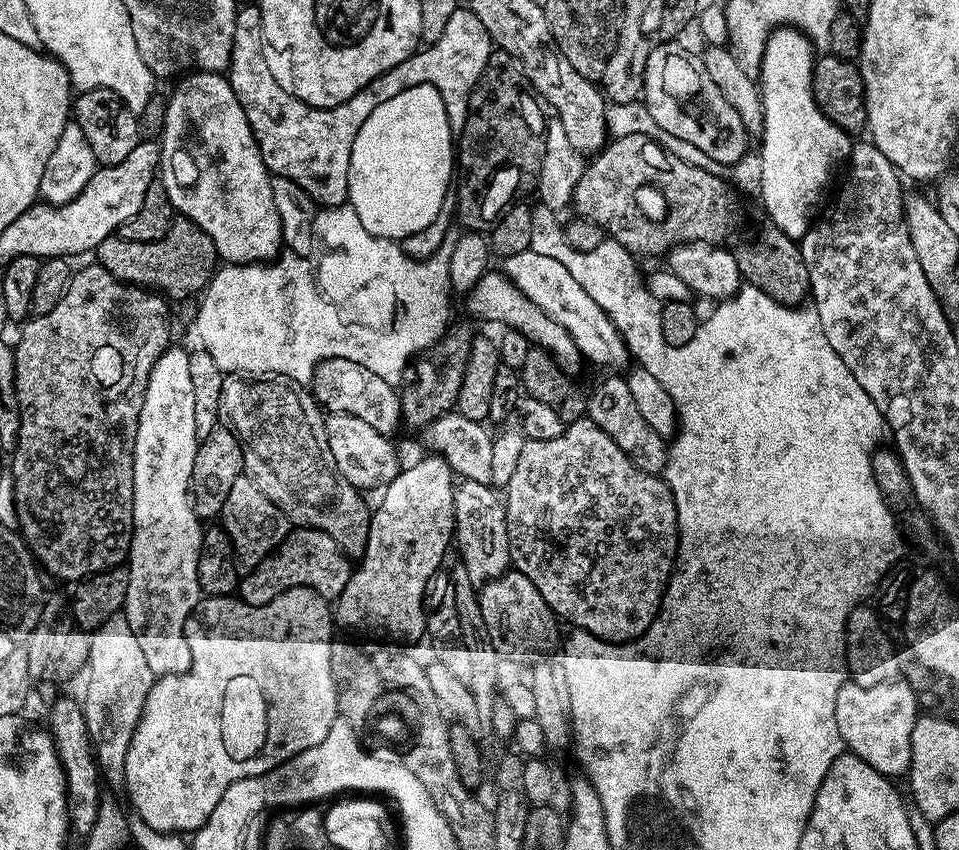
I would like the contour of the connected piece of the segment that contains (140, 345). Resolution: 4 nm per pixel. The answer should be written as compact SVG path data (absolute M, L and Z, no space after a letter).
M101 264L88 266L71 273L68 287L61 300L48 314L33 315L23 325L24 333L20 341L15 341L16 353L16 397L20 403L20 429L16 439L16 448L10 453L12 460L12 490L10 501L17 512L17 529L24 538L29 552L38 561L45 573L57 581L72 580L79 582L89 576L96 576L111 568L121 567L128 559L134 530L134 446L136 445L136 427L154 362L169 347L168 340L168 307L169 301L155 290L140 287L139 284L127 284L125 280L114 278L110 270Z

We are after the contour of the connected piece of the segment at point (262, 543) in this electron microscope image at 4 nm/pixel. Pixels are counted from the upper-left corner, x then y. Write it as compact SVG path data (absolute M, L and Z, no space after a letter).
M245 475L240 476L230 489L230 494L226 494L222 526L232 539L237 565L244 570L251 570L261 564L286 539L290 531L290 521L283 510L270 502L270 498L266 498L266 494L262 494L262 490L258 490L258 486L254 486L254 482Z

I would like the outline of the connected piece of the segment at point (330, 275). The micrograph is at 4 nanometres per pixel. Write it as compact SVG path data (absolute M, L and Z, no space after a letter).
M345 202L334 208L321 207L317 211L315 220L311 226L310 242L311 244L313 243L313 253L309 258L302 258L300 254L290 253L296 255L292 256L286 252L271 262L226 264L216 270L201 297L203 300L196 314L196 332L200 340L199 345L214 358L214 362L216 362L218 368L227 375L286 376L306 386L311 383L313 370L322 360L337 359L356 362L358 365L364 366L366 370L374 370L374 374L378 374L378 378L382 378L385 385L399 385L401 383L400 375L404 371L406 373L409 371L414 358L427 353L432 345L450 327L450 319L448 320L450 298L452 298L450 257L454 252L454 246L457 244L459 237L460 232L457 227L453 226L449 228L447 234L437 244L435 251L427 259L414 260L405 254L403 247L397 241L370 234L364 228L362 222L360 222L356 210L354 210L350 203Z

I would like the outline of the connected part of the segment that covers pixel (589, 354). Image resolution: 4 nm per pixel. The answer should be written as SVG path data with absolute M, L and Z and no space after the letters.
M532 248L522 250L522 254L510 254L503 257L502 271L518 290L522 290L538 310L545 312L550 318L554 318L560 326L566 326L566 332L574 338L581 357L592 364L601 364L604 370L620 370L620 367L628 360L629 345L620 336L619 330L609 316L604 313L578 286L578 282L562 266L562 262L549 258L547 254L538 254Z

